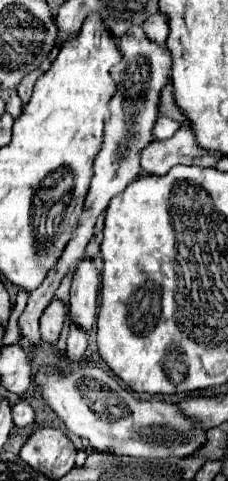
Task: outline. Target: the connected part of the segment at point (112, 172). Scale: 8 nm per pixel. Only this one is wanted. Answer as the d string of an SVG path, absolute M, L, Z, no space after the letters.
M133 26L133 30L129 30L129 34L125 34L119 40L119 50L121 50L123 58L117 66L111 68L111 78L117 84L117 92L109 102L111 120L105 126L105 134L107 134L109 140L103 140L101 152L95 158L93 178L91 178L91 186L89 186L89 192L87 192L87 198L85 198L85 210L83 210L83 216L79 220L77 236L75 236L75 240L71 240L67 244L61 260L47 274L45 282L33 294L29 294L25 312L19 316L19 334L21 334L19 344L27 352L31 352L35 346L41 344L37 322L39 322L43 310L47 308L47 304L53 300L53 294L59 288L67 270L83 258L85 246L89 244L89 240L93 236L93 226L95 226L99 214L105 212L105 208L107 208L107 204L113 196L121 194L127 188L129 182L133 182L135 178L141 176L139 174L141 172L139 152L153 142L153 126L155 126L155 120L159 116L159 112L157 112L159 98L161 98L161 90L163 90L163 86L167 84L167 78L169 78L171 58L167 54L165 46L153 46L153 42L147 42L145 34L141 34L141 26Z

